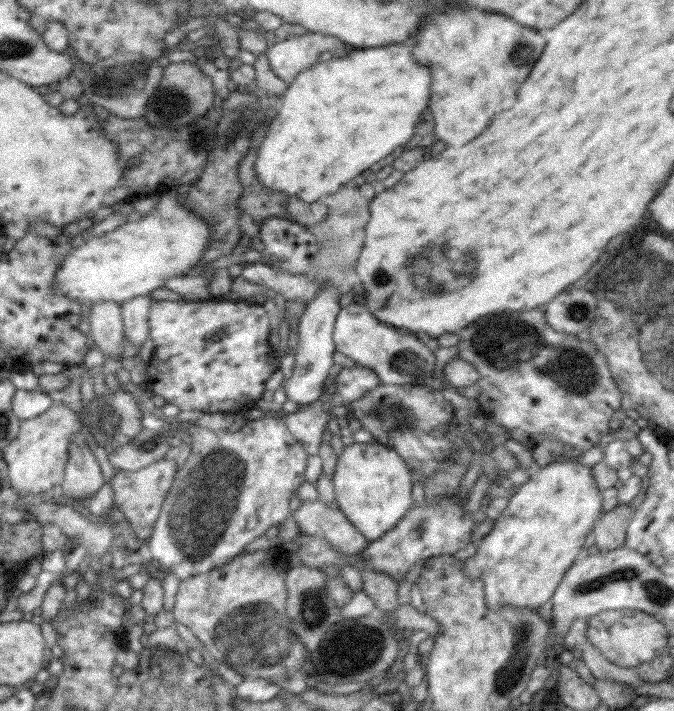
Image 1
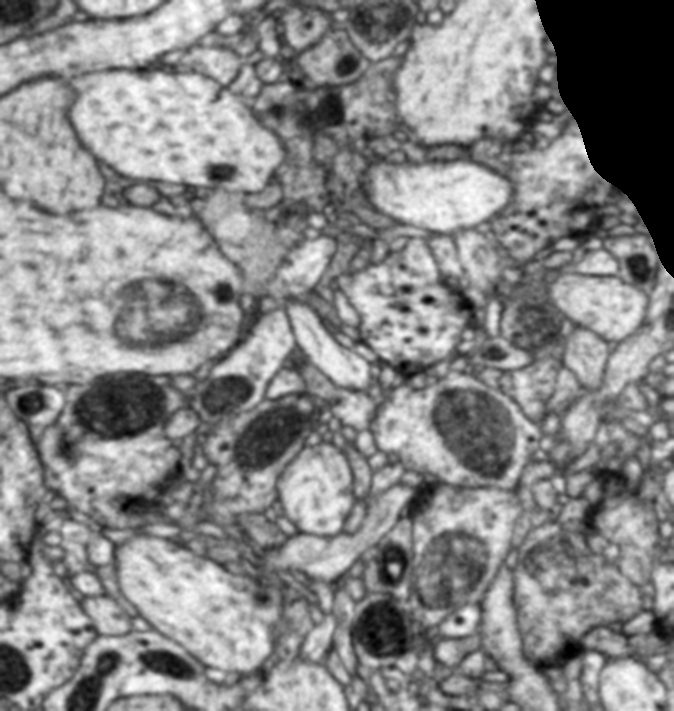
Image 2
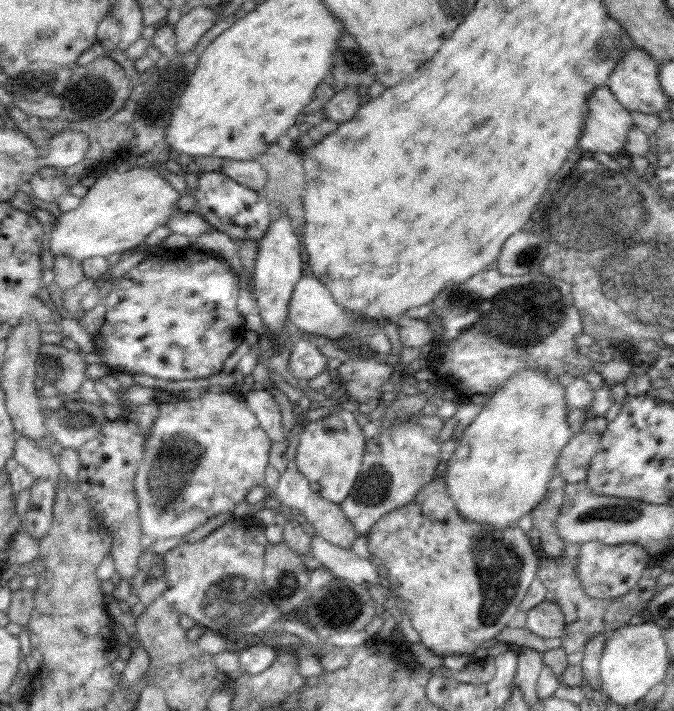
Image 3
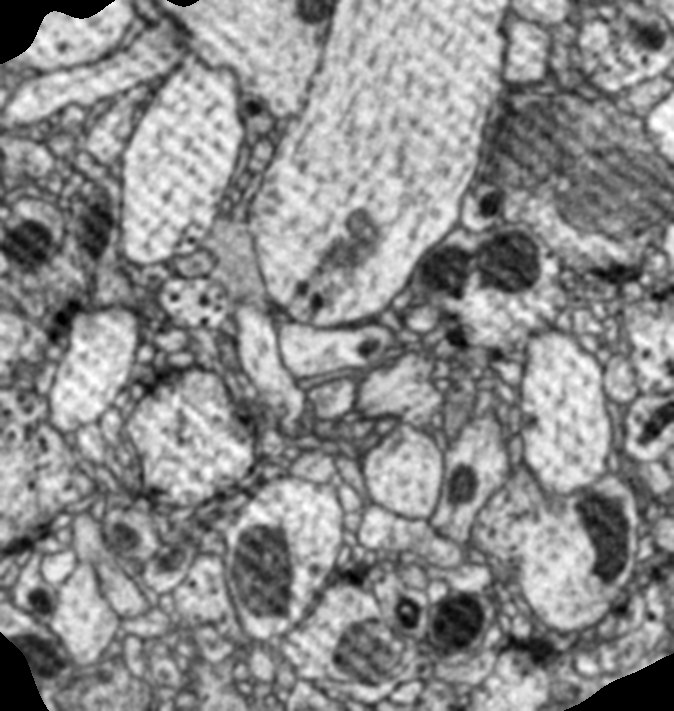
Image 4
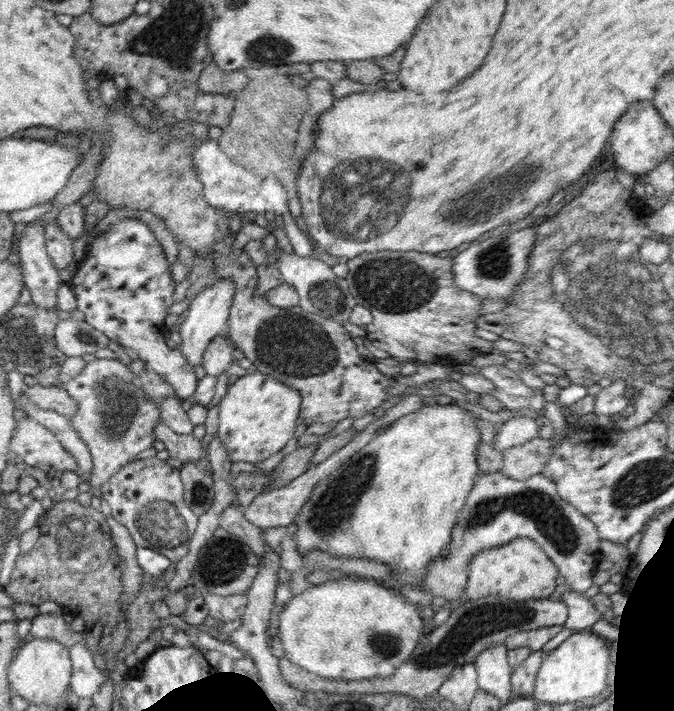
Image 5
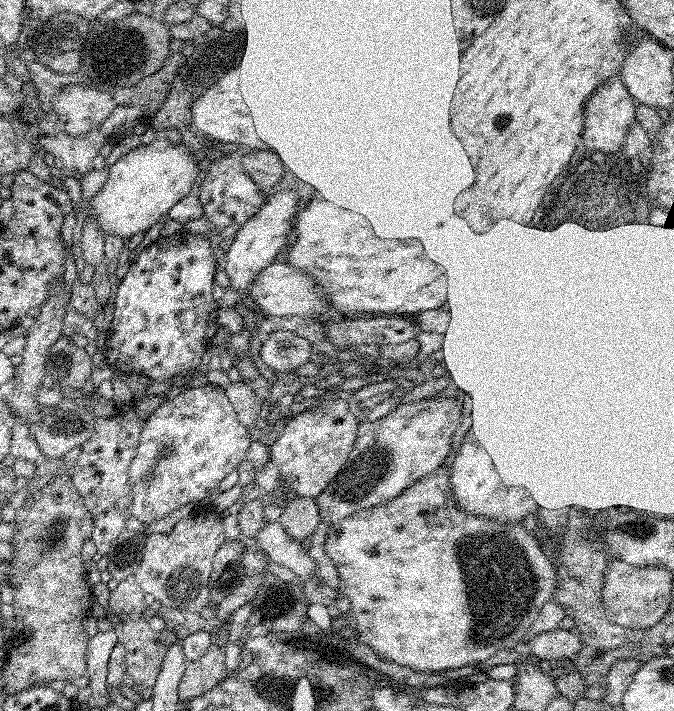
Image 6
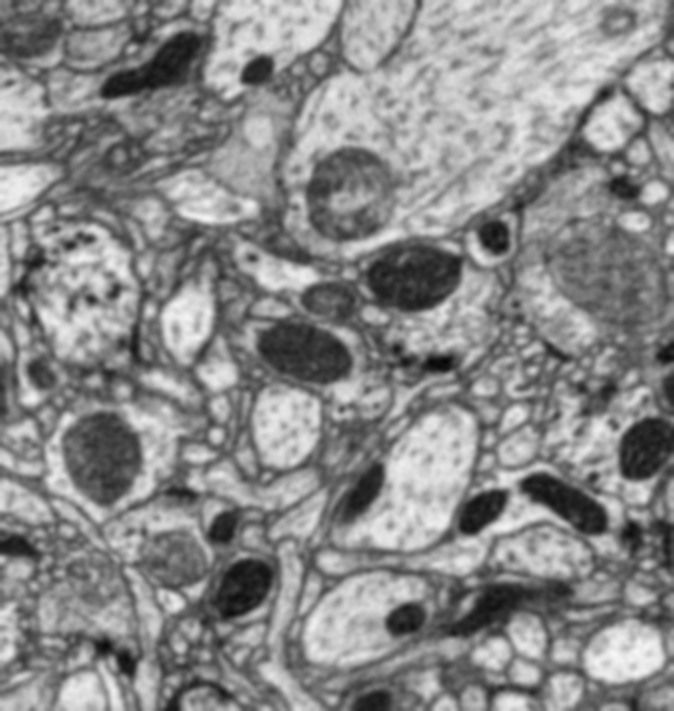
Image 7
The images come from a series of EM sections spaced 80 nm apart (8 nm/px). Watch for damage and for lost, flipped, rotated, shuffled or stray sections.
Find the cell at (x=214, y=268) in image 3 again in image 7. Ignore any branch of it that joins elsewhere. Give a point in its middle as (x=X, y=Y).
(x=83, y=292)

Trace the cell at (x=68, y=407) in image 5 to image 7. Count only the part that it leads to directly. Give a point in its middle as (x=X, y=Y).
(x=11, y=462)

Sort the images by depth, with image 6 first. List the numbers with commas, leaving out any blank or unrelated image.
6, 3, 4, 1, 2, 7, 5

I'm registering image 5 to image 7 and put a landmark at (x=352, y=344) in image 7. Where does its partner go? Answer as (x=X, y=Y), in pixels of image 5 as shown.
(x=337, y=337)

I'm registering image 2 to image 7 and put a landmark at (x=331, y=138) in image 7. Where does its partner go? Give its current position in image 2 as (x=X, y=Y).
(x=151, y=263)

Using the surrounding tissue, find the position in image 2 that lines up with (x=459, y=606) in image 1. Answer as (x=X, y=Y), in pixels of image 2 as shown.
(x=289, y=634)

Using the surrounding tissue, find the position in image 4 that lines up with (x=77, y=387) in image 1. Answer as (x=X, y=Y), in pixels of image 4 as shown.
(x=94, y=525)

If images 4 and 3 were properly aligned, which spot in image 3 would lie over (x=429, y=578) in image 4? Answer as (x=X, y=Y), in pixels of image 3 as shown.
(x=322, y=557)

